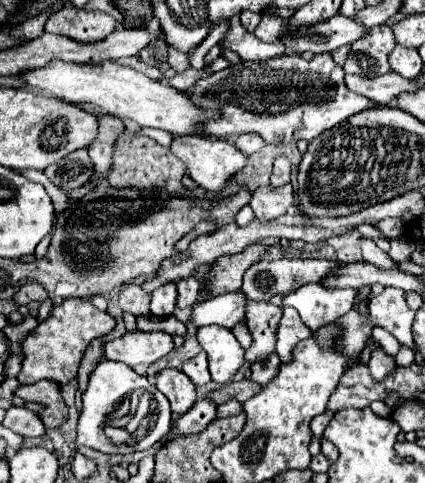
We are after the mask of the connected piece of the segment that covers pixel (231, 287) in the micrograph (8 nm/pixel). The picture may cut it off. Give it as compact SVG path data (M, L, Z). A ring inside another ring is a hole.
M251 244L249 248L245 248L245 252L239 252L237 256L225 256L217 262L213 262L213 272L209 272L209 292L211 298L227 294L227 292L235 292L235 288L241 288L241 278L245 274L245 270L259 262L265 254L267 254L269 246L265 244Z

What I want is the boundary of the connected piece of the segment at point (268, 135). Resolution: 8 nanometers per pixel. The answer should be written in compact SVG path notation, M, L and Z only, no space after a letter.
M315 54L311 62L303 60L301 56L279 56L265 62L239 62L215 72L205 80L199 80L199 84L193 84L193 88L185 94L193 100L193 104L197 104L197 108L219 112L219 118L209 120L209 124L201 128L205 136L231 140L241 134L259 134L267 144L287 144L299 140L309 142L321 136L321 132L345 122L349 116L375 108L369 98L353 94L349 88L345 88L345 70L333 60L331 54Z

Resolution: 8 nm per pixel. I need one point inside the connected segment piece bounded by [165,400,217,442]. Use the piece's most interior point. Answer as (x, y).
(203, 411)

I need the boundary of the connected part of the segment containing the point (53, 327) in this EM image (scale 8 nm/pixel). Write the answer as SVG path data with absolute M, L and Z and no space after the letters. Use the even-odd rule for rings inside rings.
M69 298L61 306L55 306L49 312L49 318L41 322L23 342L23 366L17 374L21 384L35 384L43 378L55 380L59 384L67 384L67 380L77 376L83 354L95 338L103 338L105 334L115 330L115 318L107 312L97 310L89 300Z

